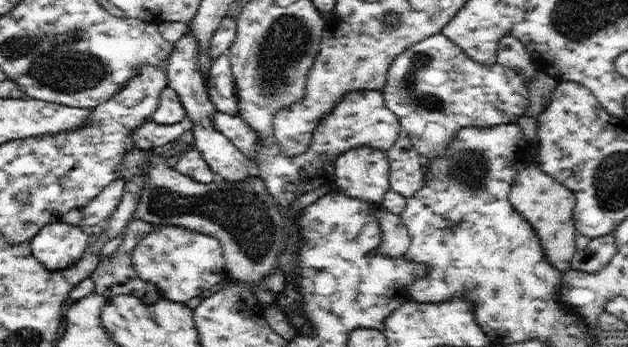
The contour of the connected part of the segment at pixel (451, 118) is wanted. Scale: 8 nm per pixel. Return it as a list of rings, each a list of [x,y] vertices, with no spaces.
[[[442,33],[428,37],[421,43],[403,51],[390,65],[387,83],[380,91],[384,103],[400,122],[401,129],[407,131],[410,143],[418,155],[424,159],[423,173],[430,171],[430,165],[457,139],[458,131],[464,127],[492,127],[514,124],[519,117],[528,113],[529,85],[524,84],[521,74],[498,63],[482,66],[470,59]]]

